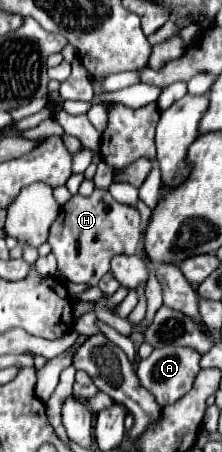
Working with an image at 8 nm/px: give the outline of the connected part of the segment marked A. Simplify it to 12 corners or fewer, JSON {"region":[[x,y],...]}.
{"region":[[162,346],[136,374],[162,406],[182,398],[200,372],[194,348]]}

